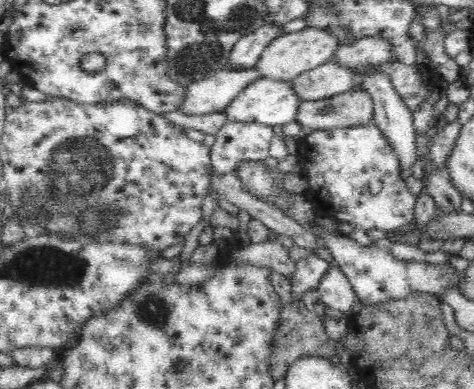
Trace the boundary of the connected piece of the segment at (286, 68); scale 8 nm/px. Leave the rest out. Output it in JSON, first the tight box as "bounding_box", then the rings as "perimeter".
{"bounding_box":[256,27,341,82],"perimeter":[[[306,27],[300,31],[292,31],[284,33],[278,38],[274,38],[266,50],[262,52],[256,67],[260,77],[279,80],[280,82],[293,81],[297,76],[308,70],[314,70],[317,66],[322,66],[330,61],[341,42],[338,37],[334,37],[334,33],[328,29],[318,29],[314,27]]]}

